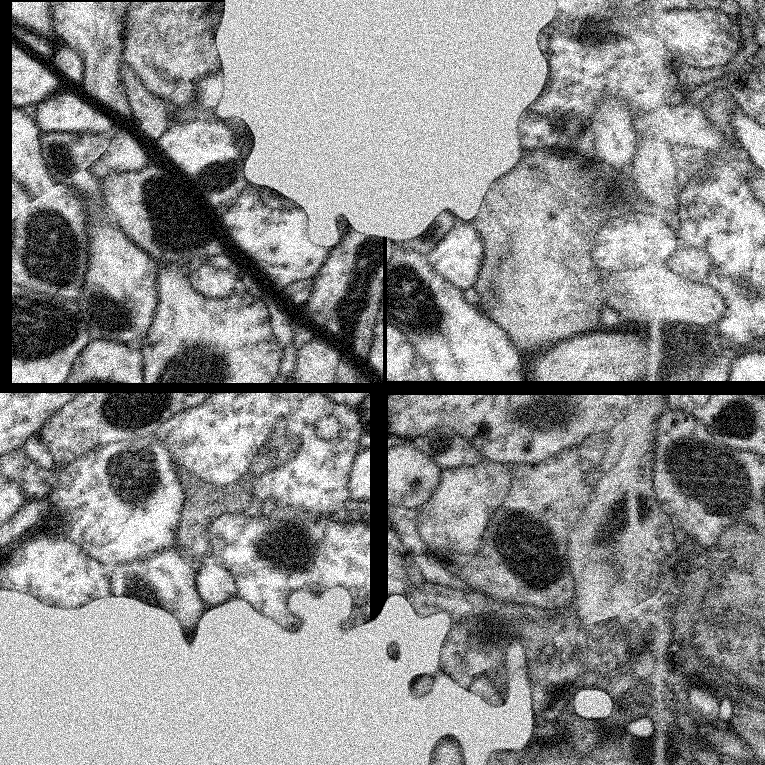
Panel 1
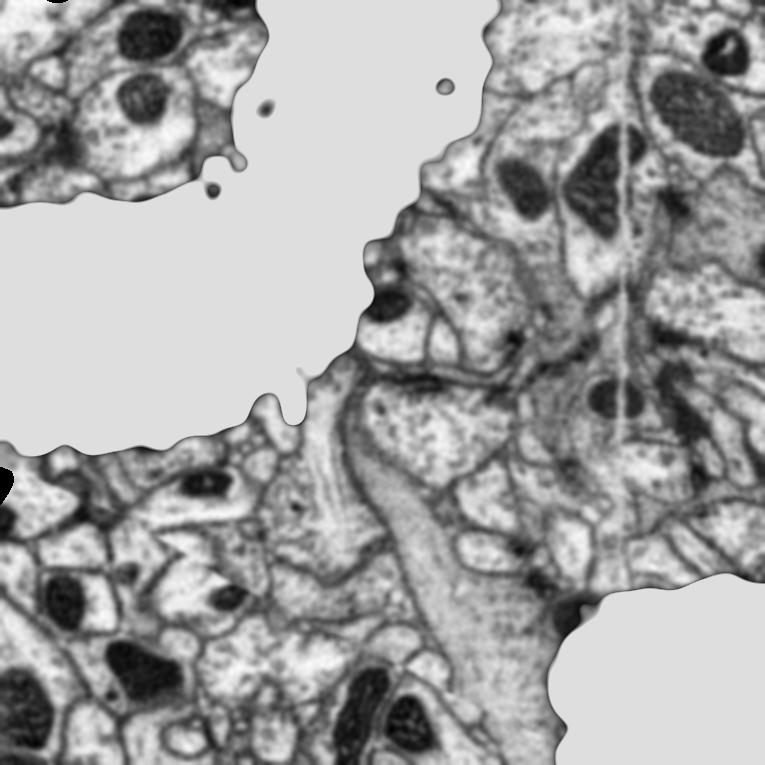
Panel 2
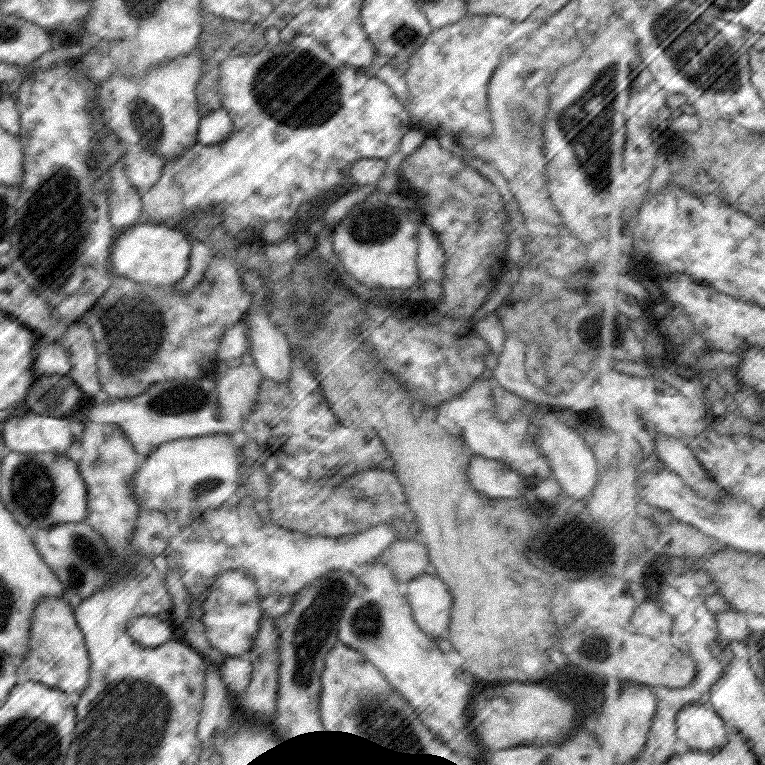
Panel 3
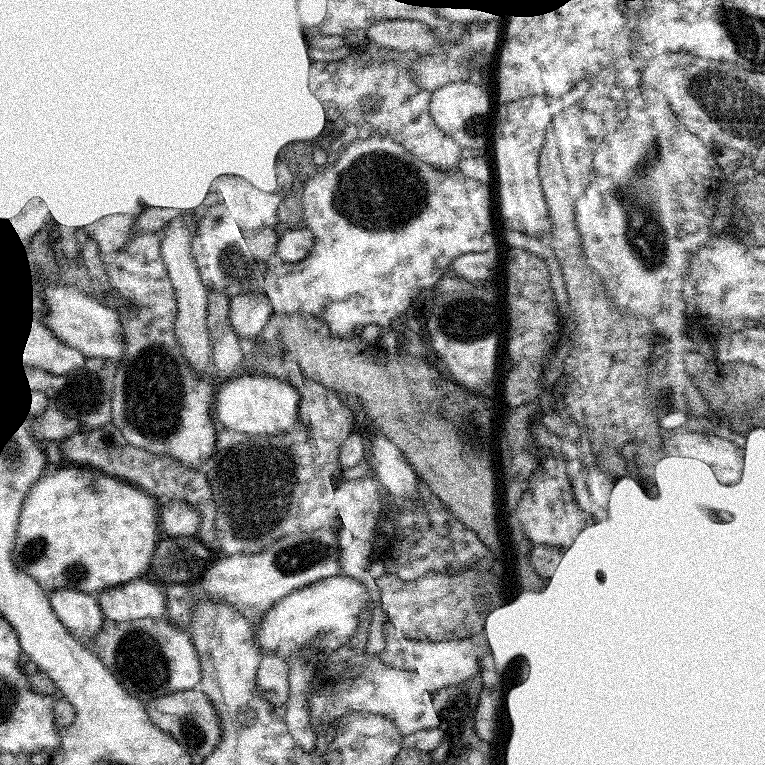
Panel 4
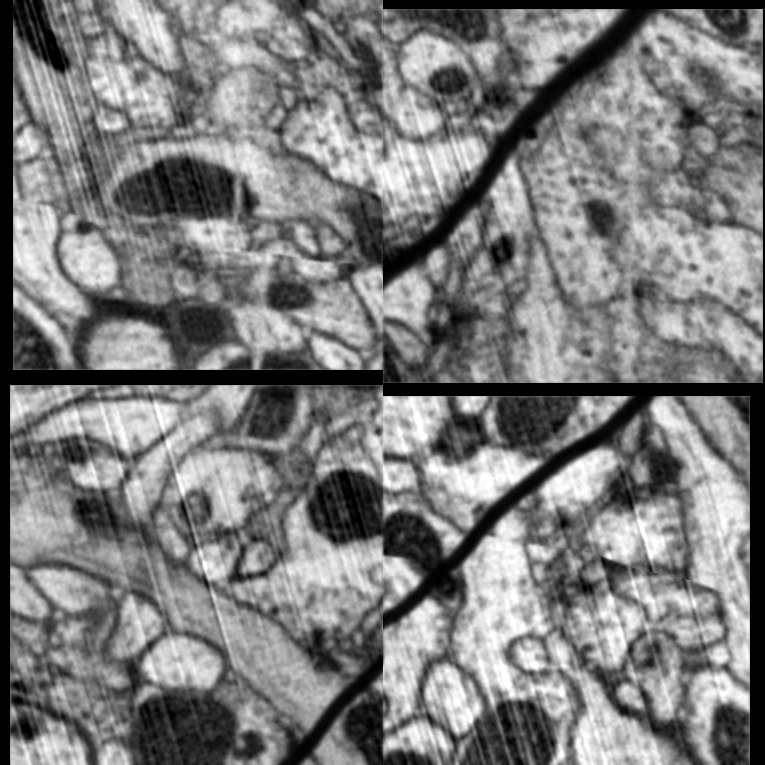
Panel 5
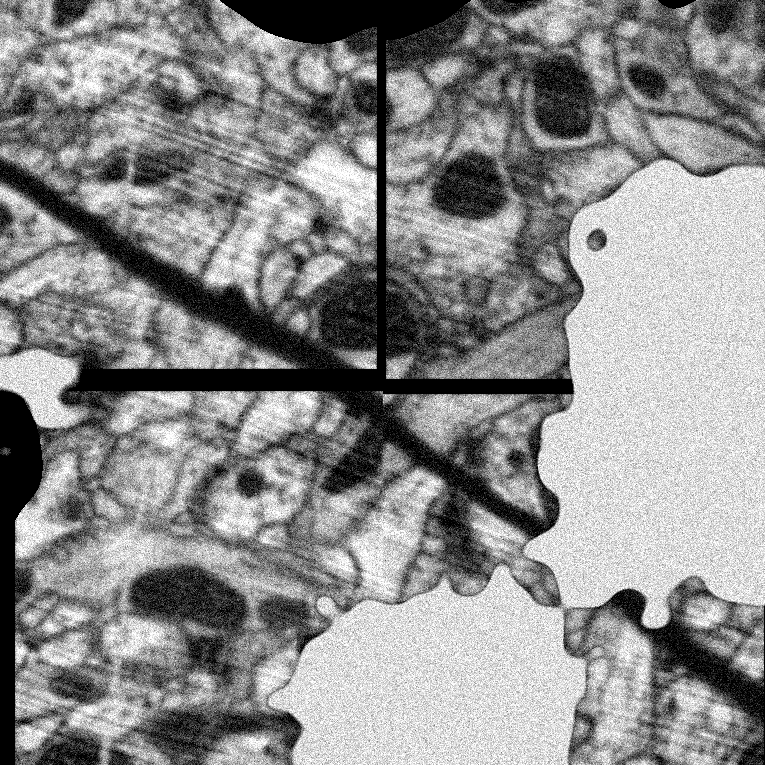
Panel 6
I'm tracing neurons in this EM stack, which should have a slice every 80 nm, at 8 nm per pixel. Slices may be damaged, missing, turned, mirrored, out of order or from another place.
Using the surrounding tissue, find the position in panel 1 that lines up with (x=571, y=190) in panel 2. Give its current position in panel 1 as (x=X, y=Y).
(x=579, y=556)

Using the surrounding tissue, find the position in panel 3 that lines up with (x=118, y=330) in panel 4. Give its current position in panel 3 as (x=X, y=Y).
(x=24, y=161)

